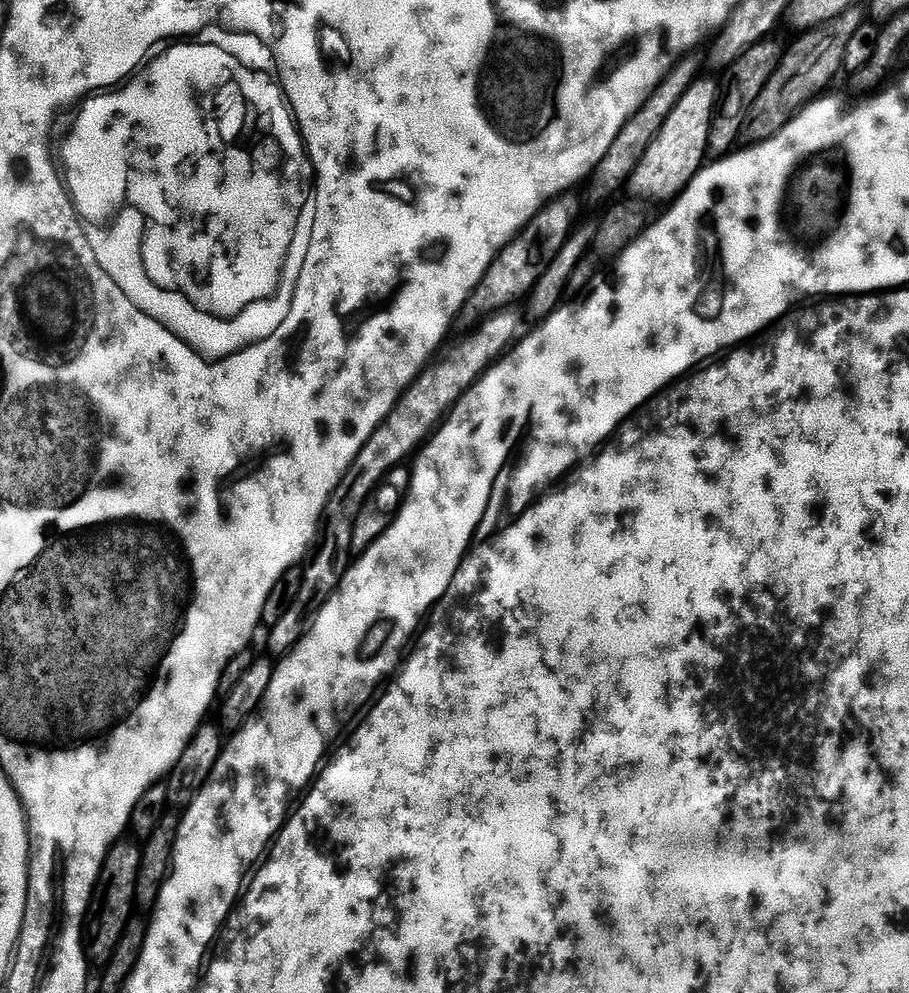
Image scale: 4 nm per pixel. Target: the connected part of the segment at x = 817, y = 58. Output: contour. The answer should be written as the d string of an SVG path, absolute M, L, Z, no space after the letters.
M860 6L848 8L842 14L816 28L807 29L793 44L787 45L786 51L778 70L768 82L765 89L757 96L757 100L749 110L743 135L749 136L749 141L759 142L769 140L788 125L806 105L811 104L825 91L824 84L828 84L840 72L844 64L844 51L852 44L852 39L860 32L860 27L866 20L866 12Z

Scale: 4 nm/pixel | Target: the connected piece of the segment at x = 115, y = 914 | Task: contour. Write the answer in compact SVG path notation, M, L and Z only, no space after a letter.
M128 839L115 840L110 846L96 880L96 888L92 891L88 912L84 915L84 954L93 965L103 966L108 963L114 954L114 946L118 946L118 938L122 938L122 930L126 930L126 922L130 922L137 907L136 887L138 870L142 866L142 847L135 839Z

